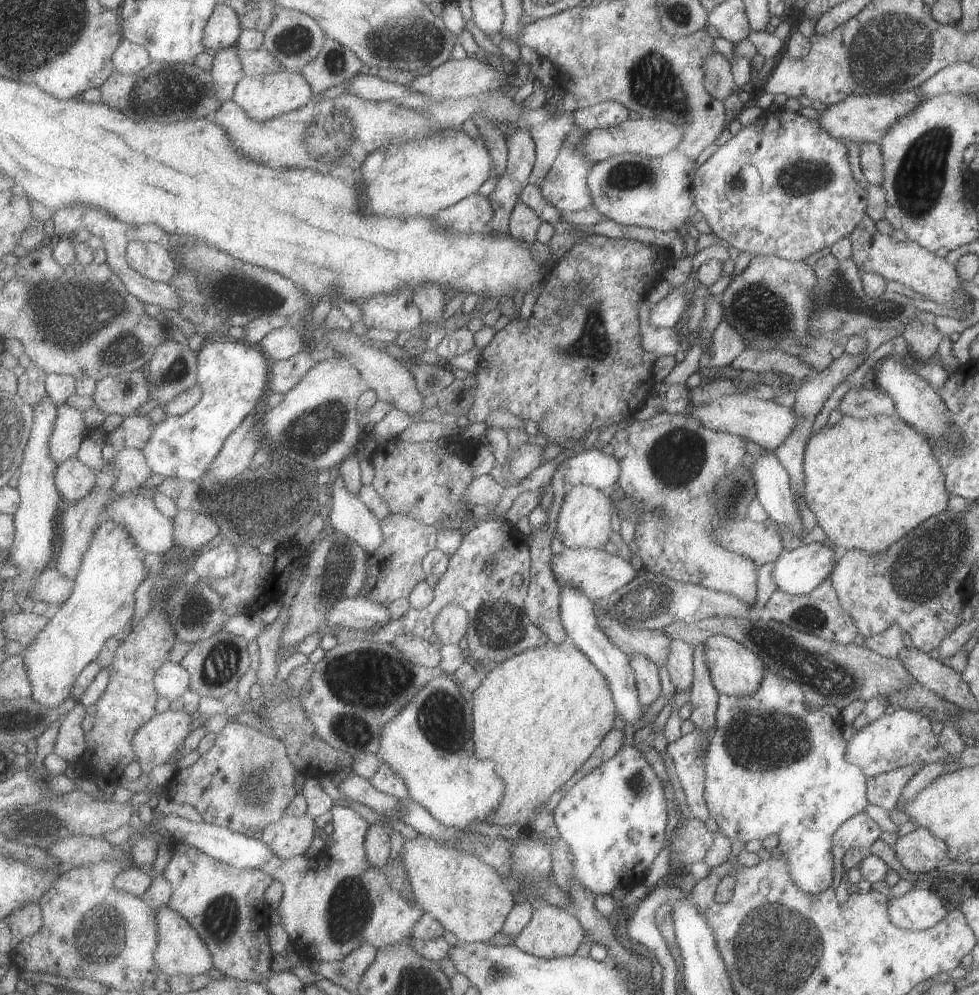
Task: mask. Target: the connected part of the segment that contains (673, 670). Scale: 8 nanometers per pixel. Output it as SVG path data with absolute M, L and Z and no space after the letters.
M672 639L666 668L678 693L689 692L693 686L694 647L679 639Z

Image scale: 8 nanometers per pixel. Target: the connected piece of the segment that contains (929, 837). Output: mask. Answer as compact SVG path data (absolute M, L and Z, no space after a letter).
M923 827L898 837L894 850L902 866L917 874L934 871L947 856L947 845Z

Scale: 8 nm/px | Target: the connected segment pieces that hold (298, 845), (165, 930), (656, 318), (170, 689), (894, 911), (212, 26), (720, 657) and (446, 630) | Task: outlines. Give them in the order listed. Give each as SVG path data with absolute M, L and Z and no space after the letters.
M287 815L270 826L263 837L282 859L307 855L318 836L318 822L311 815Z
M166 906L158 912L160 938L162 942L156 954L160 967L166 974L173 976L190 977L192 975L207 975L215 966L214 954L200 932L186 920L182 914L174 911L171 906Z
M684 283L678 288L672 288L666 298L652 306L652 310L650 310L650 325L653 328L678 328L678 322L685 312L687 301L685 298L686 287L687 284Z
M168 662L157 677L157 688L162 697L169 700L183 698L191 688L192 676L190 670L182 662Z
M915 887L900 898L889 900L890 921L908 931L920 931L939 924L951 908L938 892Z
M220 3L205 31L205 46L210 52L228 49L239 43L243 36L240 14L232 7Z
M713 635L704 642L706 652L706 665L714 687L722 695L730 697L750 697L754 695L763 684L765 665L756 654L736 640L723 635Z
M450 604L438 616L435 633L444 645L459 644L462 638L468 637L470 624L470 612L461 605Z

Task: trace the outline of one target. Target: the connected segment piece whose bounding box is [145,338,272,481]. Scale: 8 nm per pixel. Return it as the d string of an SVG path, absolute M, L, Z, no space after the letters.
M223 338L207 341L199 350L199 385L204 390L204 399L189 414L171 417L165 422L158 423L154 437L145 447L146 457L155 473L172 479L201 481L226 447L230 436L242 426L246 418L264 405L266 396L271 392L269 388L272 381L271 364L272 360L264 354L259 345L245 339L235 341Z

